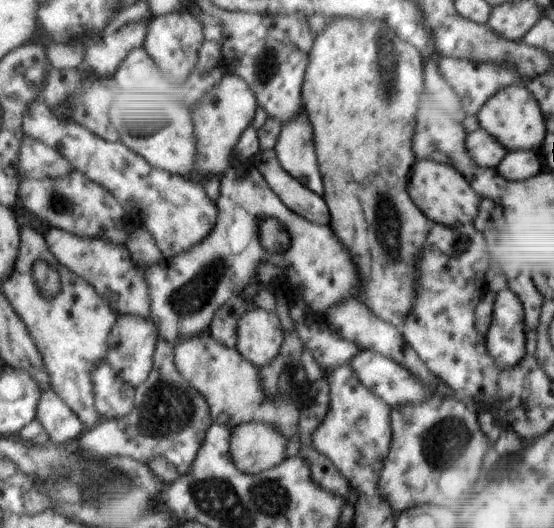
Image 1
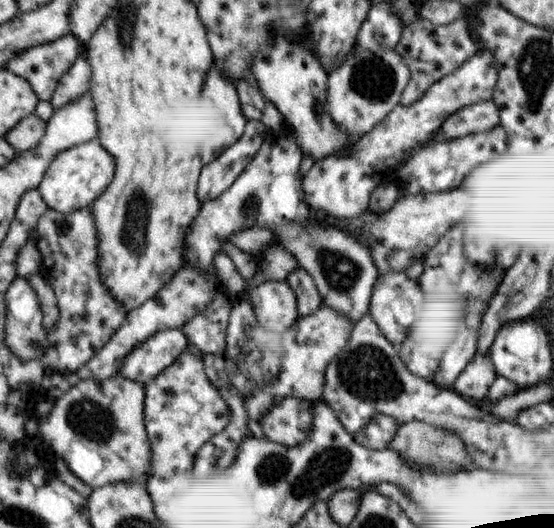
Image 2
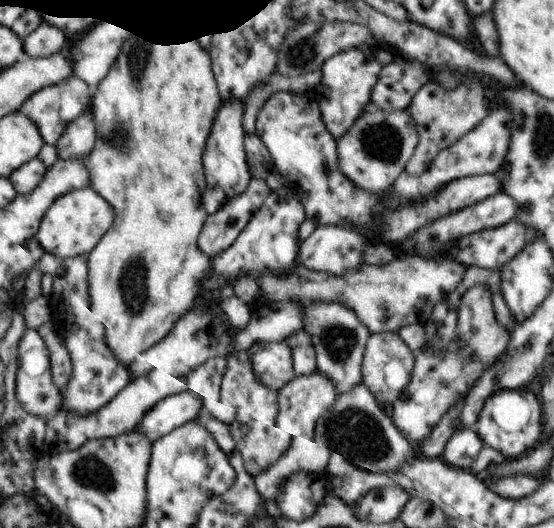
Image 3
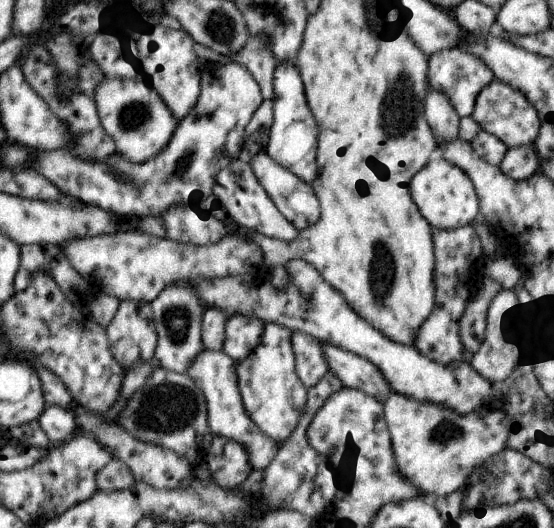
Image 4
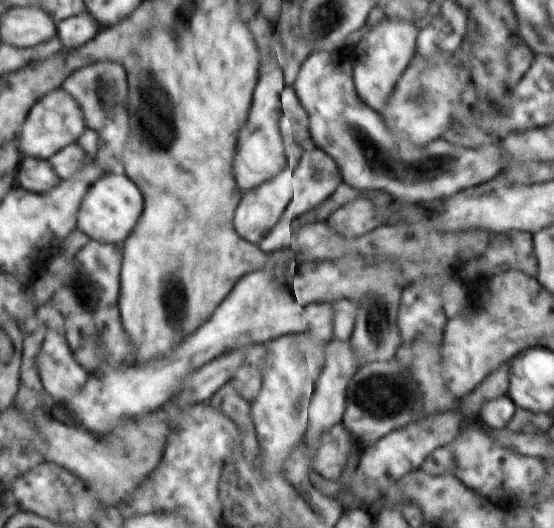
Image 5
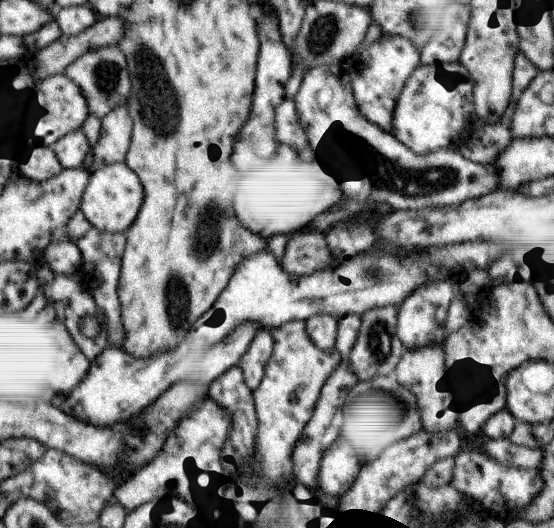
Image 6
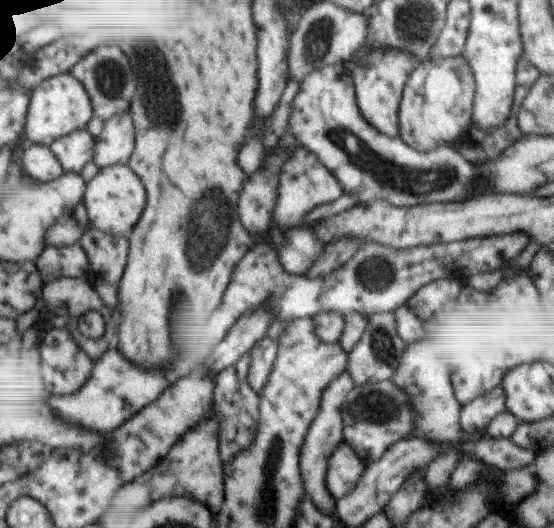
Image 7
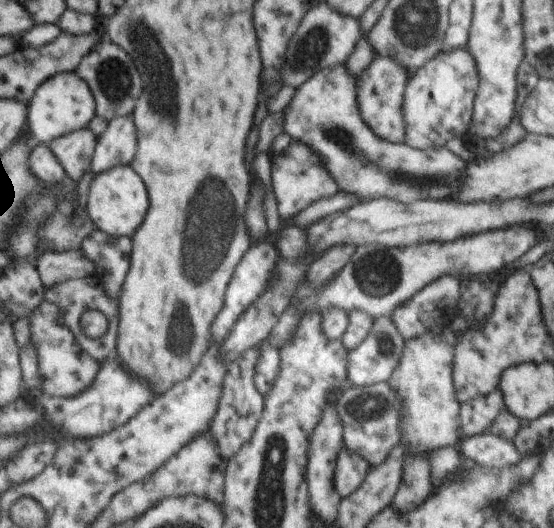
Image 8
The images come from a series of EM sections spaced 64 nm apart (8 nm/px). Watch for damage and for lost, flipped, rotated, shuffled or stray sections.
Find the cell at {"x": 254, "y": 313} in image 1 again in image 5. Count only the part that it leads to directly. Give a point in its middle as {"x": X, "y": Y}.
{"x": 317, "y": 318}

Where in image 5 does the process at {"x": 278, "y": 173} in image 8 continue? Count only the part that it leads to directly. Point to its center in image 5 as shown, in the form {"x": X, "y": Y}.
{"x": 317, "y": 176}

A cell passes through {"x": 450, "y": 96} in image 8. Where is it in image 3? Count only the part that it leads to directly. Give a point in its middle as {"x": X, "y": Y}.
{"x": 372, "y": 153}

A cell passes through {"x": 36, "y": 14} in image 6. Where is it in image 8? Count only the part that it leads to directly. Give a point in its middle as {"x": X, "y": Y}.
{"x": 1, "y": 16}

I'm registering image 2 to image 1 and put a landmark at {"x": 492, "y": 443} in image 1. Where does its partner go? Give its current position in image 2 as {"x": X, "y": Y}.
{"x": 43, "y": 429}

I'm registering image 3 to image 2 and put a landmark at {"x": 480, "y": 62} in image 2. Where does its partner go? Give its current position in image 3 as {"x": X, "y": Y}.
{"x": 486, "y": 132}

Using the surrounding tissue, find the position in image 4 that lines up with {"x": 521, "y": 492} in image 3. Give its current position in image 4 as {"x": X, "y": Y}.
{"x": 0, "y": 466}

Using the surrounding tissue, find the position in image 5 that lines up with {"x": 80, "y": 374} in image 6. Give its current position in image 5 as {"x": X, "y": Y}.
{"x": 80, "y": 387}

